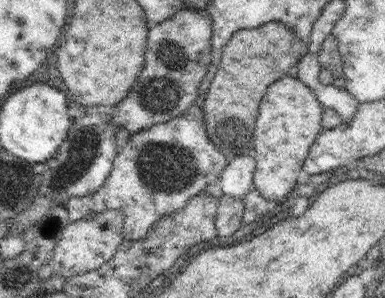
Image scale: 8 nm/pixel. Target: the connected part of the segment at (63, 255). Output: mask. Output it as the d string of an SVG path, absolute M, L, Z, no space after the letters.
M107 209L105 212L91 212L63 229L62 237L54 246L49 267L53 269L54 275L65 278L95 270L117 252L124 239L123 211Z

